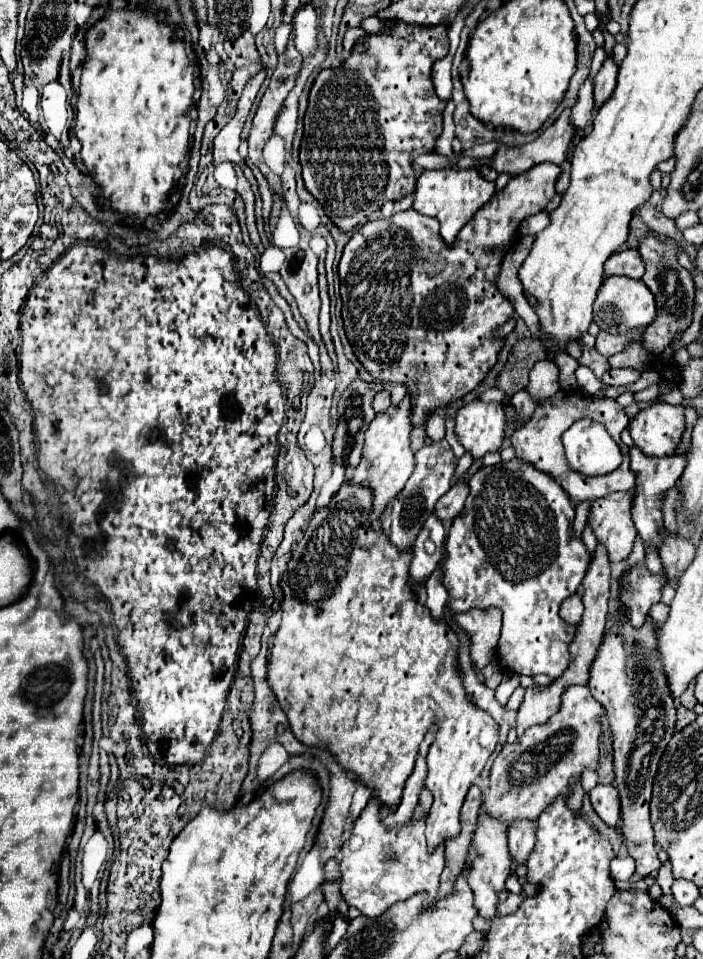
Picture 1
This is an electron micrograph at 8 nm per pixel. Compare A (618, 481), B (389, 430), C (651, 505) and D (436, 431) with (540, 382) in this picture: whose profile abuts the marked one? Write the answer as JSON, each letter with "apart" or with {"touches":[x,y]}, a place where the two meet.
{"A":{"touches":[548,398]},"B":"apart","C":"apart","D":"apart"}

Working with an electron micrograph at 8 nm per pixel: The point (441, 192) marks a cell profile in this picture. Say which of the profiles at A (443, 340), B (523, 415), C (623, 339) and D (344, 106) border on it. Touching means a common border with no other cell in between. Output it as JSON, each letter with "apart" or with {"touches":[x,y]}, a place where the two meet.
{"A":{"touches":[438,222]},"B":"apart","C":"apart","D":{"touches":[415,184]}}

